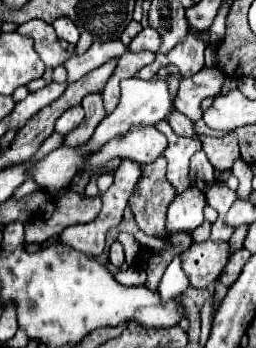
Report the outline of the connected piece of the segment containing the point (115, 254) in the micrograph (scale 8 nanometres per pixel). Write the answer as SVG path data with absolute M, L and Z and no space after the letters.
M115 241L115 243L111 245L109 261L111 261L111 265L115 265L115 267L123 267L125 257L123 257L123 247L121 247L121 243L119 243L119 241Z

